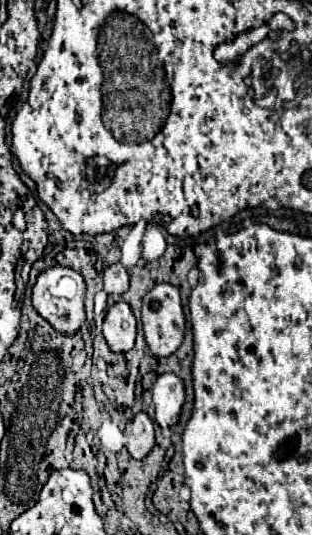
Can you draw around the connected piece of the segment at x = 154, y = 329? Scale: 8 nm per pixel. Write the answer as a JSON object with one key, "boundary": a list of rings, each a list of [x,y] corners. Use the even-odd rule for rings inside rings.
{"boundary":[[[169,283],[155,285],[143,297],[141,321],[149,351],[157,357],[173,355],[185,335],[185,313],[179,289]]]}

